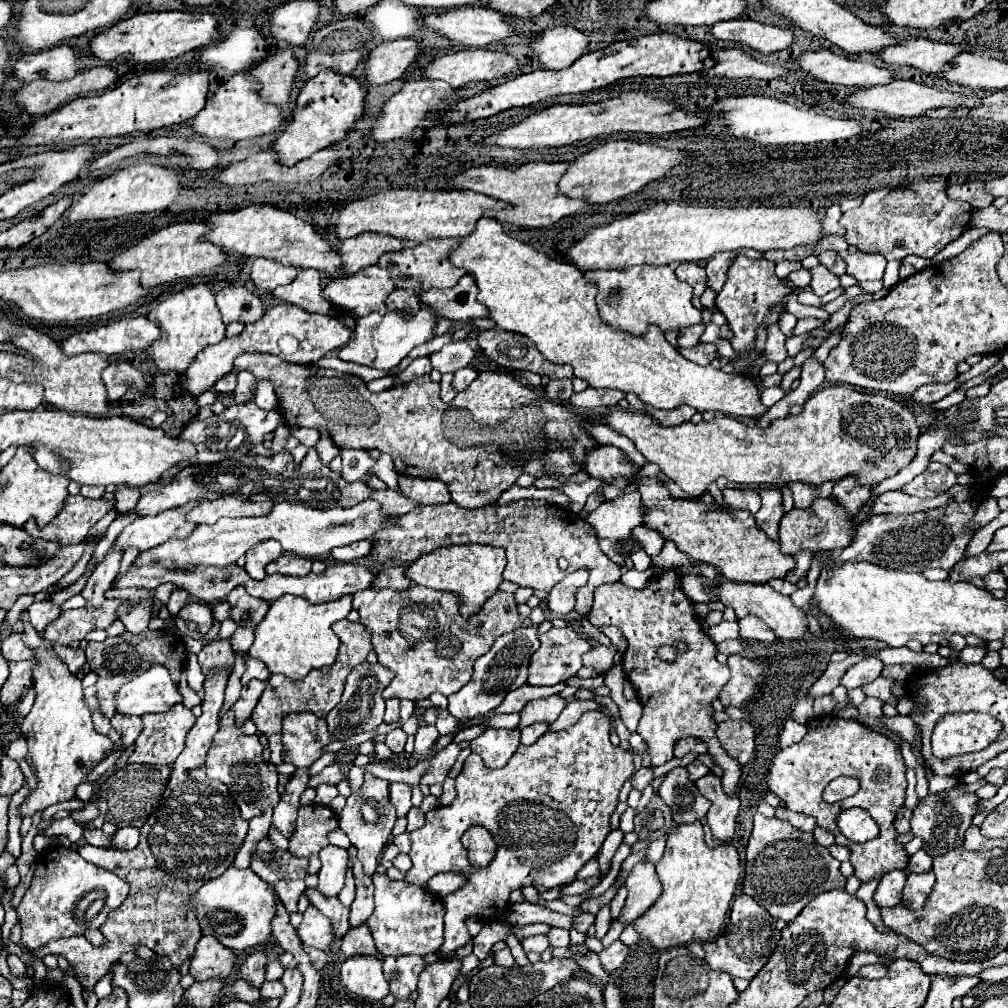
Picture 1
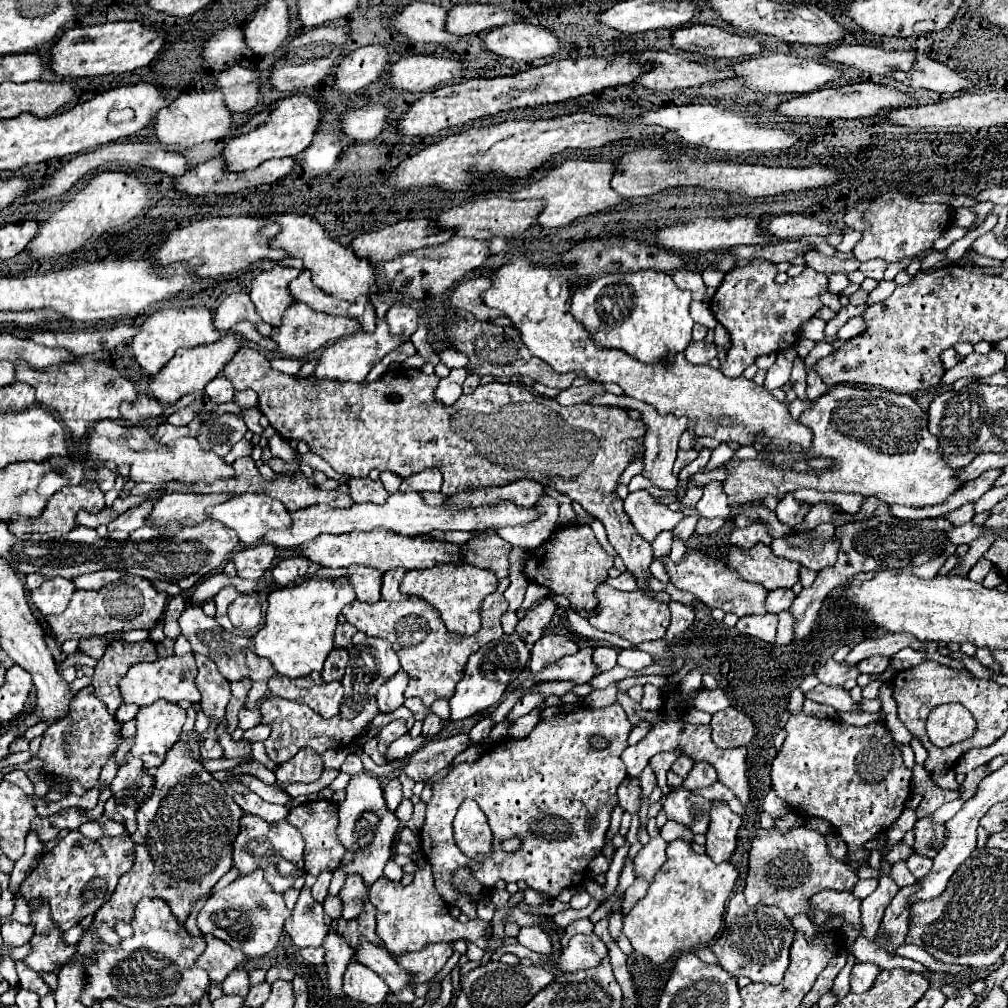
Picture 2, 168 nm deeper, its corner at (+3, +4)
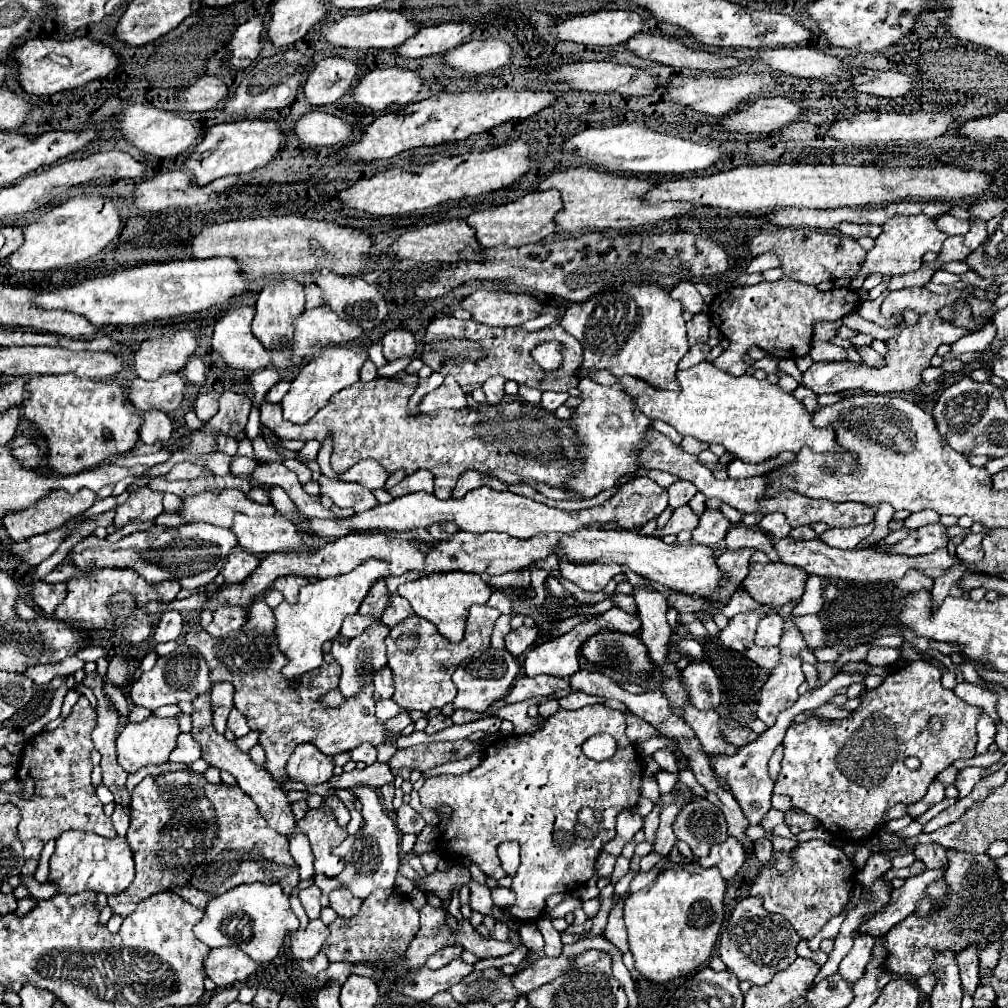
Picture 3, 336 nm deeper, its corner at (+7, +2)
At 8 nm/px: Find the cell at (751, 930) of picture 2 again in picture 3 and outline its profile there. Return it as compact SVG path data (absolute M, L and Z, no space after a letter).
M749 896L735 906L729 922L725 924L725 932L719 942L719 958L739 980L749 980L757 986L763 986L797 958L795 948L799 940L799 934L781 914L767 912L761 898Z

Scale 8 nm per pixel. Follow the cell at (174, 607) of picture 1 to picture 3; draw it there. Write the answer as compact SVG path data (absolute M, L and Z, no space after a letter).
M163 612L153 630L153 638L157 642L171 642L179 640L181 634L183 634L183 616L179 612Z

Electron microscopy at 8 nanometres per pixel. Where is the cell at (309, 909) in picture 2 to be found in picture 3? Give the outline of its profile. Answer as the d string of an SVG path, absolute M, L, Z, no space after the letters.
M311 920L305 930L291 932L289 938L291 938L293 956L299 960L313 958L321 950L327 936L329 936L329 928L321 920Z

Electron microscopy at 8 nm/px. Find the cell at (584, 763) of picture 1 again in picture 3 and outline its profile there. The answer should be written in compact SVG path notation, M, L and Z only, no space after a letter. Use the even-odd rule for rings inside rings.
M593 704L593 706L579 708L579 710L563 710L563 708L559 708L553 716L547 718L543 730L539 730L539 732L535 732L535 734L529 734L529 736L515 736L515 734L509 734L509 736L499 738L497 742L493 742L493 744L487 746L485 756L483 756L481 764L479 764L475 770L471 770L471 772L467 772L467 774L461 774L461 776L451 776L451 774L431 776L431 778L427 778L425 784L421 786L419 796L421 796L421 804L423 804L423 806L437 808L439 804L447 804L447 806L453 808L453 818L451 818L451 822L447 824L447 830L443 832L441 844L445 846L445 850L447 850L449 854L471 858L475 864L479 864L479 868L481 868L487 876L491 876L491 878L495 878L495 880L499 880L499 878L505 876L505 870L501 868L501 862L499 862L499 856L497 856L497 846L499 846L501 842L507 842L507 840L519 842L519 846L521 846L521 864L519 864L519 868L517 868L517 872L515 872L515 876L513 876L511 890L517 894L517 903L515 903L517 904L517 920L519 920L519 922L535 922L535 920L539 920L539 918L545 914L543 910L545 910L545 900L547 900L547 896L557 894L557 892L571 892L571 890L577 890L579 886L583 886L583 884L593 876L593 866L595 866L595 860L597 860L599 852L601 852L603 846L605 846L609 840L613 840L615 834L617 834L617 830L615 830L615 820L617 820L617 816L619 816L625 808L635 808L637 802L639 802L639 796L641 796L641 778L643 778L643 762L641 762L639 752L637 752L635 746L633 746L633 744L627 740L627 736L625 736L625 716L623 716L623 712L611 710L611 708L603 706L603 704ZM601 732L607 732L607 734L611 734L611 736L617 740L617 752L615 752L609 760L595 762L595 760L591 760L591 758L587 758L587 756L583 754L581 746L583 746L583 742L585 742L589 736L595 736L595 734L601 734Z

